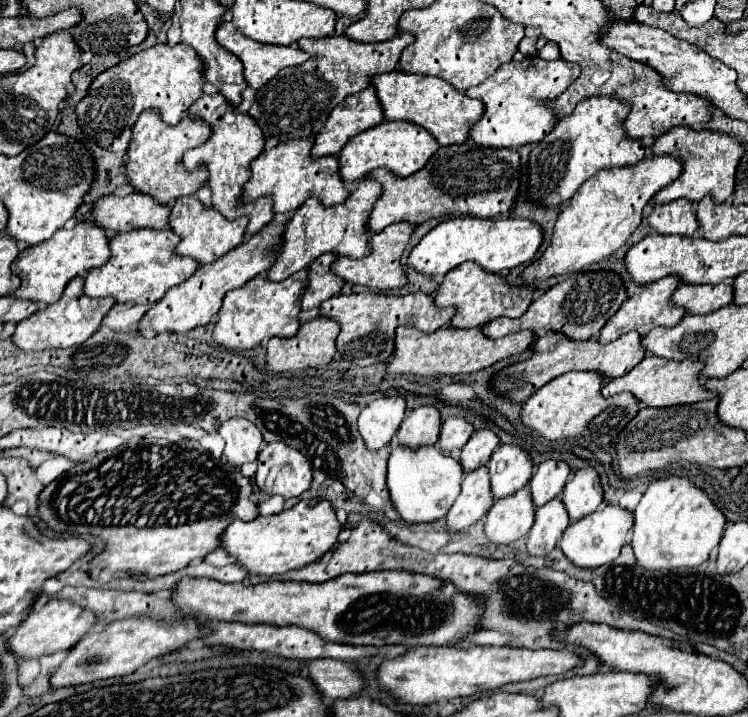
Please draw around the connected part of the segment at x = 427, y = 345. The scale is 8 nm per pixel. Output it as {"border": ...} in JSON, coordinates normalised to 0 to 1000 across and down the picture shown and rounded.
{"border":[[[543,455],[529,457],[527,471],[527,491],[516,508],[519,522],[540,522],[540,524],[610,524],[610,522],[628,522],[644,513],[658,510],[666,502],[682,499],[695,494],[698,488],[709,485],[714,477],[714,466],[709,460],[698,460],[690,466],[679,466],[666,474],[655,474],[644,469],[642,457],[610,460],[610,457],[588,457],[578,466],[567,466]]]}

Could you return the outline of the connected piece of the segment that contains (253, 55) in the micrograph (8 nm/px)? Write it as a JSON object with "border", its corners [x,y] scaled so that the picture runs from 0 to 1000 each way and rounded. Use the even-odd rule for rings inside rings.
{"border":[[[297,31],[289,39],[289,56],[326,89],[326,109],[340,126],[366,109],[377,95],[404,89],[414,81],[409,73],[390,64],[361,64],[334,56],[316,45],[310,31]]]}

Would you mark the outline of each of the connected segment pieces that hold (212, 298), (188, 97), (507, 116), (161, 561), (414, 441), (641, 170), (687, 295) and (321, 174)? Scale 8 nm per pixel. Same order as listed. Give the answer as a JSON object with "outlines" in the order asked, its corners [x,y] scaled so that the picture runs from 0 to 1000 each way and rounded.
{"outlines":[[[[374,307],[372,312],[358,312],[337,335],[324,338],[318,346],[313,346],[310,351],[305,351],[286,368],[265,374],[249,393],[227,402],[227,407],[222,407],[219,416],[211,418],[190,441],[190,446],[184,449],[184,463],[193,463],[201,457],[206,466],[251,466],[254,460],[259,460],[265,455],[275,455],[283,446],[283,441],[291,435],[291,430],[297,424],[297,413],[305,404],[326,399],[332,391],[356,379],[364,371],[366,357],[361,357],[358,349],[364,349],[372,340],[380,310],[382,307]]],[[[209,61],[139,98],[123,112],[118,131],[102,145],[104,176],[118,192],[126,192],[131,184],[134,206],[144,206],[152,192],[174,179],[193,153],[209,153],[217,170],[235,176],[243,165],[243,156],[249,156],[249,151],[270,131],[270,117],[270,89],[254,64]]],[[[701,81],[698,86],[679,86],[671,95],[666,95],[652,112],[647,112],[639,120],[631,120],[623,126],[623,134],[628,137],[639,137],[647,145],[647,159],[642,165],[639,173],[634,173],[626,184],[626,195],[631,195],[639,204],[650,204],[650,206],[693,206],[698,201],[709,201],[709,198],[722,198],[727,195],[727,190],[741,179],[743,165],[741,156],[722,145],[722,137],[743,137],[746,131],[751,131],[765,112],[770,112],[775,103],[775,92],[767,86],[757,86],[757,84],[741,84],[741,86],[730,86],[725,81]]],[[[324,664],[321,678],[324,681],[318,681],[318,709],[313,709],[313,692],[307,692],[307,714],[297,714],[297,720],[270,720],[270,725],[249,725],[249,731],[206,731],[206,736],[179,736],[179,731],[163,731],[147,717],[142,717],[142,725],[136,722],[136,717],[131,717],[131,731],[88,731],[88,736],[83,736],[83,731],[72,731],[72,709],[67,709],[67,686],[72,686],[72,681],[67,681],[64,675],[61,686],[53,686],[51,722],[64,734],[64,739],[75,745],[96,745],[96,748],[120,745],[139,753],[142,759],[139,767],[120,781],[120,795],[118,795],[120,809],[126,809],[128,815],[142,815],[152,806],[168,806],[168,803],[206,806],[235,798],[251,789],[254,781],[273,778],[278,770],[289,767],[294,745],[307,728],[313,728],[313,720],[318,720],[321,725],[340,725],[345,720],[342,703],[334,700],[337,689],[334,669]]],[[[561,566],[543,577],[529,605],[529,616],[543,625],[567,625],[578,622],[586,614],[588,603],[588,577],[580,566]]],[[[869,218],[856,223],[853,232],[813,234],[810,240],[799,240],[799,245],[783,251],[778,268],[773,268],[773,273],[767,273],[767,279],[762,279],[762,285],[746,298],[735,343],[719,363],[703,371],[695,385],[698,393],[709,396],[717,391],[767,382],[821,354],[853,318],[858,290],[880,265],[893,259],[909,243],[909,232],[912,229],[896,218]]],[[[979,391],[965,396],[936,396],[936,399],[917,399],[909,396],[906,404],[898,410],[896,421],[901,427],[912,427],[917,438],[949,438],[965,427],[979,421]]],[[[417,192],[414,195],[393,195],[382,201],[372,201],[369,206],[350,212],[337,226],[337,248],[324,262],[324,282],[340,282],[348,273],[364,276],[366,298],[393,296],[412,276],[425,276],[436,290],[449,287],[465,276],[465,262],[455,251],[452,223],[447,218],[430,218],[425,223],[414,220]]]]}

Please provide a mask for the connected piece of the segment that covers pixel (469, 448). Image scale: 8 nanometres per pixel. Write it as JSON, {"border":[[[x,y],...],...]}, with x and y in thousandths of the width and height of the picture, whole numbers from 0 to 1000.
{"border":[[[658,600],[634,603],[628,614],[623,616],[623,625],[618,625],[618,633],[615,633],[615,647],[620,658],[631,658],[647,650],[655,642],[663,622],[666,622],[666,608]]]}

